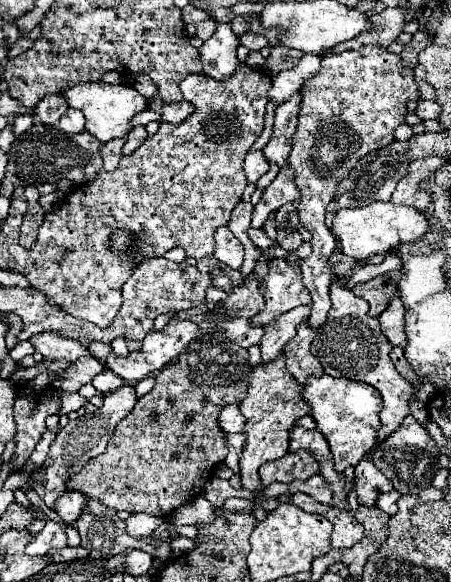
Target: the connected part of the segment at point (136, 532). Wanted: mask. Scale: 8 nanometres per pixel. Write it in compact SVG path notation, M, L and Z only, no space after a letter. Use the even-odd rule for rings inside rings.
M140 512L140 514L132 514L132 516L126 520L126 530L128 530L128 534L132 534L134 538L146 538L146 536L152 536L154 530L160 528L164 522L168 522L168 518Z

